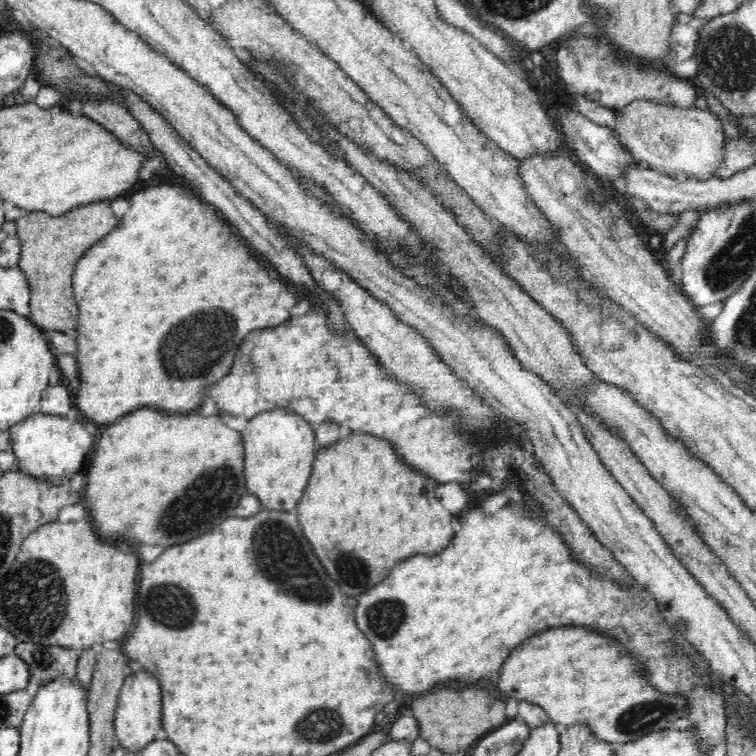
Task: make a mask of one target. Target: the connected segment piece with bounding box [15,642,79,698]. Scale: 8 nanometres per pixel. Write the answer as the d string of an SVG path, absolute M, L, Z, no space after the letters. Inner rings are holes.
M19 642L15 653L30 665L30 680L26 688L34 698L37 690L48 681L60 675L73 679L77 674L79 651L63 646L46 646L39 642Z

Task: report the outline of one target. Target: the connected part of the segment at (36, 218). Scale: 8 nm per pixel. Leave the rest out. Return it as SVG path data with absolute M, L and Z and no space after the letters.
M104 202L78 206L62 216L44 211L23 213L15 221L16 233L22 243L19 267L28 275L32 292L30 296L30 319L42 331L59 331L74 334L79 330L80 307L74 298L74 270L76 262L84 253L108 236L119 225L112 207Z

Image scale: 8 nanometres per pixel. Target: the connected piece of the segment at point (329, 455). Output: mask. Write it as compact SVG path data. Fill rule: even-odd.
M351 430L350 434L346 438L339 438L334 441L330 446L317 449L316 459L313 464L312 474L308 481L308 486L304 489L304 494L298 501L296 511L300 526L304 528L304 534L306 538L312 542L318 558L322 560L322 564L326 566L328 574L340 584L340 586L350 586L350 588L344 588L346 594L350 596L358 596L362 594L364 590L380 584L388 574L390 570L400 562L400 560L406 560L410 556L416 556L417 554L433 555L443 551L450 541L454 538L454 526L452 526L453 514L446 510L443 502L438 495L440 483L436 479L431 479L424 471L419 471L416 467L408 464L404 459L400 457L398 451L396 451L395 443L385 438L377 437L373 434L368 434L364 431Z

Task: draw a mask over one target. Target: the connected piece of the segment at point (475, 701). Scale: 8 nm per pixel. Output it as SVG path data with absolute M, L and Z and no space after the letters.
M470 684L458 688L436 690L412 702L410 712L418 719L420 736L431 746L433 753L455 754L458 750L466 750L474 740L480 740L484 735L508 722L506 718L506 698L488 688L474 688Z

